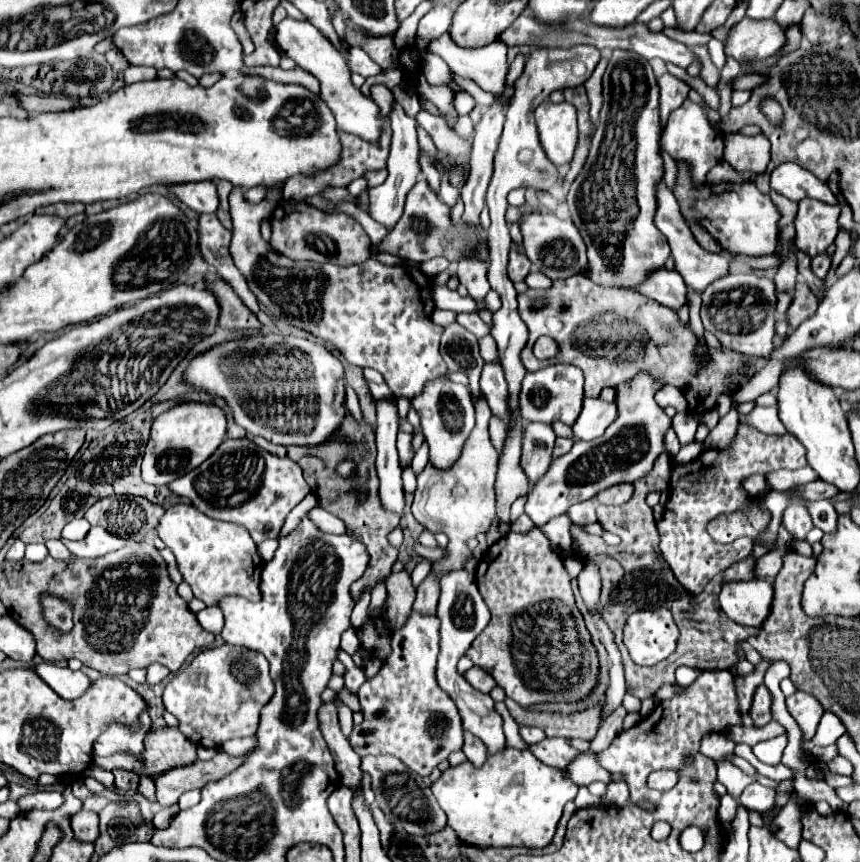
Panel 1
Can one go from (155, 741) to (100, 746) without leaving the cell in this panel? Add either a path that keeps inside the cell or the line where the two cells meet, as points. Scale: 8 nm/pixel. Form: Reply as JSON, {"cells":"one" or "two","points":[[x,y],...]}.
{"cells":"two","points":[[94,756],[108,757],[115,753],[127,753],[127,755],[135,756],[135,759],[141,759],[145,748],[144,738],[151,729]]}

